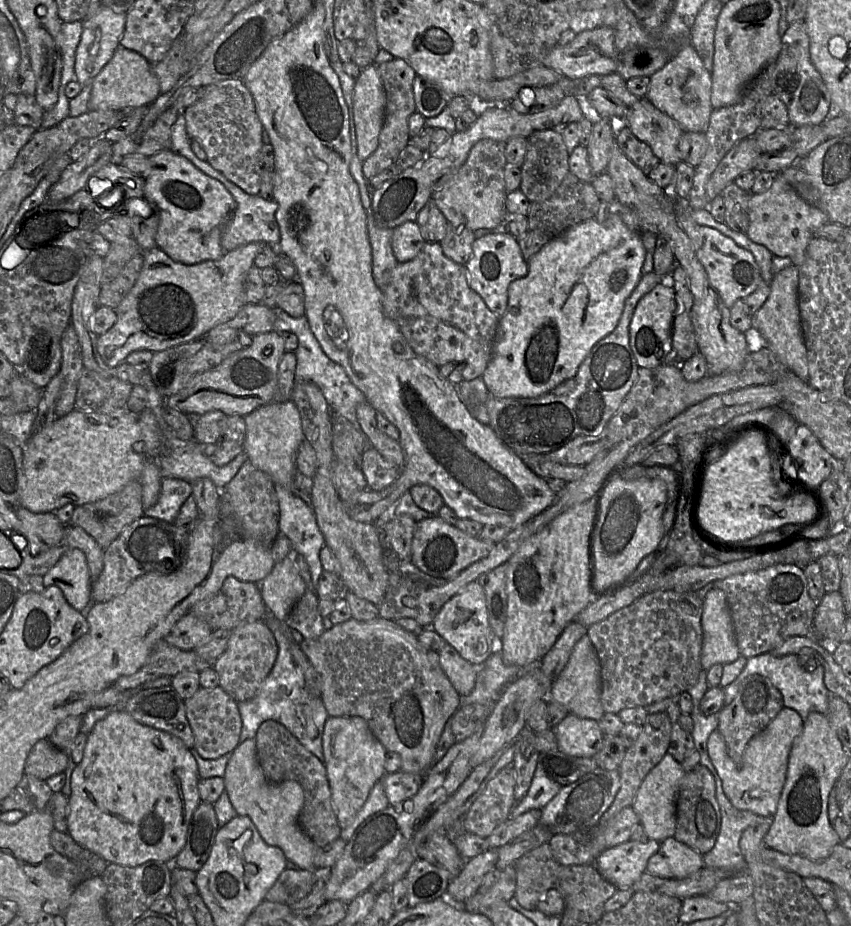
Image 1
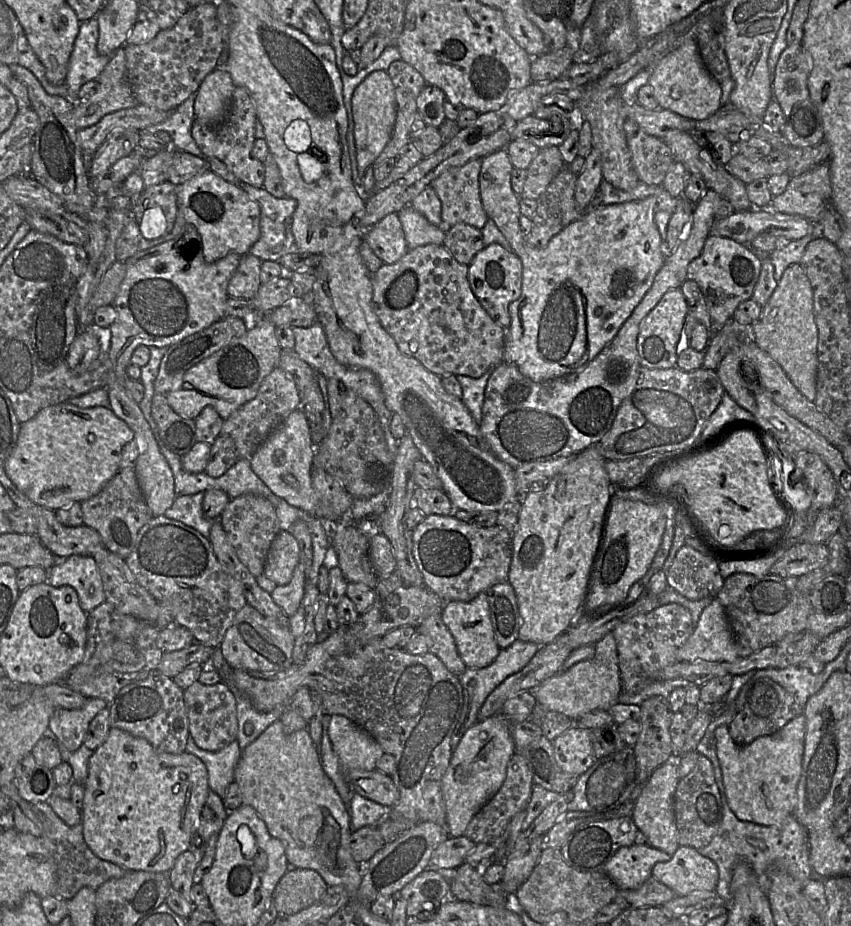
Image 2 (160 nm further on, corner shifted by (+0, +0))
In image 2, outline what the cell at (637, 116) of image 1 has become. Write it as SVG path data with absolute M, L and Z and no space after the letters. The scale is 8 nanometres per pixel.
M678 129L668 130L661 138L671 149L675 161L681 162L691 172L699 174L707 188L726 198L735 212L753 208L746 184L734 177L725 165L716 163L695 141L694 134Z

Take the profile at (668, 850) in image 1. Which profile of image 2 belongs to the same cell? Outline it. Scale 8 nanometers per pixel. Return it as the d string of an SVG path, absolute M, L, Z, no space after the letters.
M679 845L669 861L654 865L652 876L678 896L686 896L698 891L715 891L719 872L716 863L697 849Z

